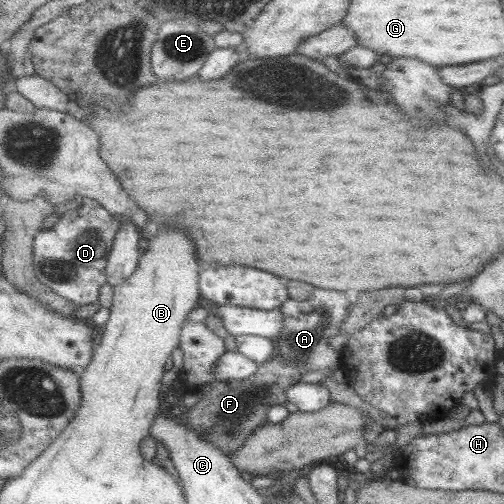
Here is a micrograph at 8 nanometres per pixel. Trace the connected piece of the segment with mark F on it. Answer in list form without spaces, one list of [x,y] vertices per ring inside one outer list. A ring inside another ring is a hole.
[[[276,355],[260,365],[259,370],[249,378],[214,381],[210,391],[203,393],[193,407],[181,411],[183,423],[221,448],[225,454],[231,455],[237,452],[257,429],[269,423],[270,406],[287,402],[285,388],[297,383],[299,376],[305,372],[304,366],[300,366],[298,362],[289,362]]]

